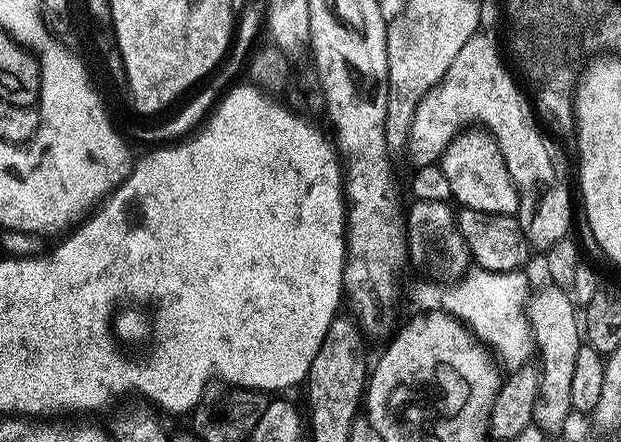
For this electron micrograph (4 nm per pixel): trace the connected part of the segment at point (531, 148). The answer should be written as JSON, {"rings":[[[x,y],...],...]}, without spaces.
{"rings":[[[474,34],[467,44],[463,44],[463,48],[459,48],[459,56],[451,60],[445,79],[415,108],[407,141],[409,158],[414,167],[434,165],[448,148],[450,140],[457,137],[466,124],[476,123],[473,121],[478,118],[481,121],[478,123],[497,139],[513,177],[519,196],[515,217],[526,242],[534,251],[546,252],[570,233],[573,202],[569,199],[569,186],[561,179],[549,155],[550,139],[542,133],[543,127],[537,120],[530,99],[528,102],[524,92],[517,87],[518,79],[503,58],[501,63],[496,44],[484,38],[483,34]]]}

